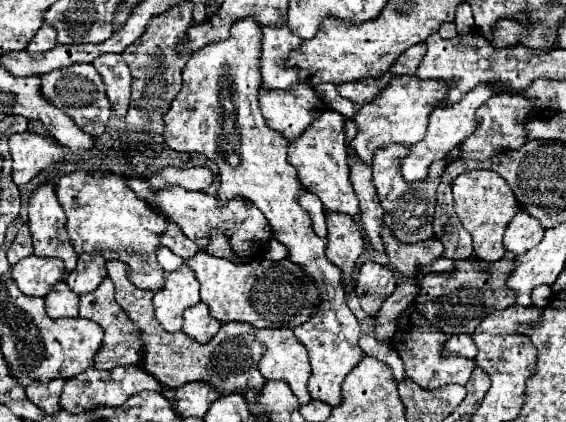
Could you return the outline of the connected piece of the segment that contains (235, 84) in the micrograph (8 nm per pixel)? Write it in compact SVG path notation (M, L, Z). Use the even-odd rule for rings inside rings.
M247 16L241 20L235 20L231 24L231 34L225 40L219 42L211 42L207 46L203 46L203 50L197 50L191 54L189 62L183 68L183 88L179 90L179 94L175 96L175 100L171 102L163 122L163 138L165 144L175 150L175 152L197 152L207 156L209 160L213 160L219 166L219 192L217 192L217 200L219 204L227 204L233 198L243 198L247 202L251 202L253 206L257 206L265 218L269 228L273 230L273 238L279 240L285 248L287 248L287 258L291 262L295 262L297 266L303 268L303 272L319 286L319 296L321 302L319 306L315 306L315 314L311 314L311 318L307 320L307 324L297 326L295 328L295 336L305 344L307 352L309 352L309 362L313 368L313 374L309 378L309 394L313 400L321 400L329 406L339 406L341 402L341 384L345 380L345 376L365 358L363 350L359 348L359 322L353 316L353 312L347 308L345 302L345 290L341 284L341 270L335 270L335 266L325 258L325 238L319 238L313 232L311 226L311 216L299 206L297 198L301 196L301 192L305 190L303 184L297 178L297 170L287 162L287 140L283 138L283 134L279 134L277 130L271 130L267 126L267 120L263 118L259 104L257 104L257 90L261 86L261 70L259 70L259 54L261 54L261 26L259 22L255 22L255 18Z

